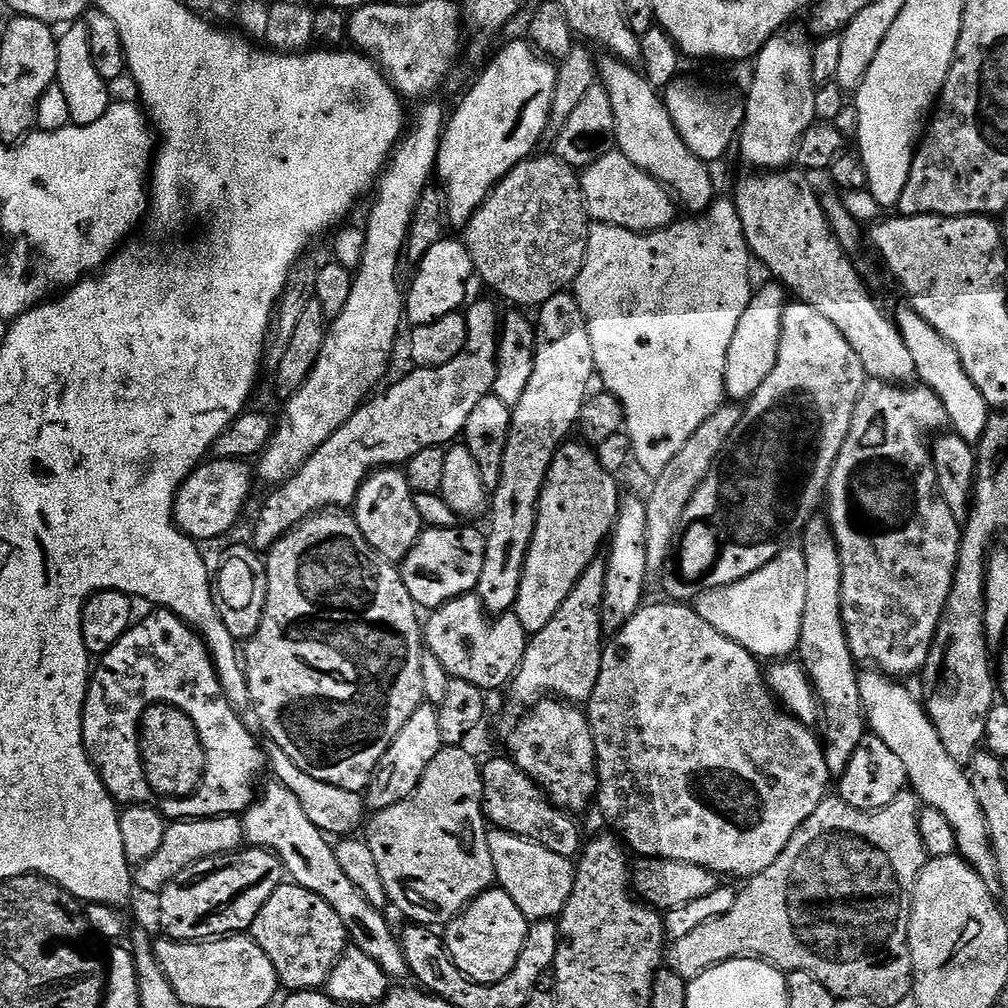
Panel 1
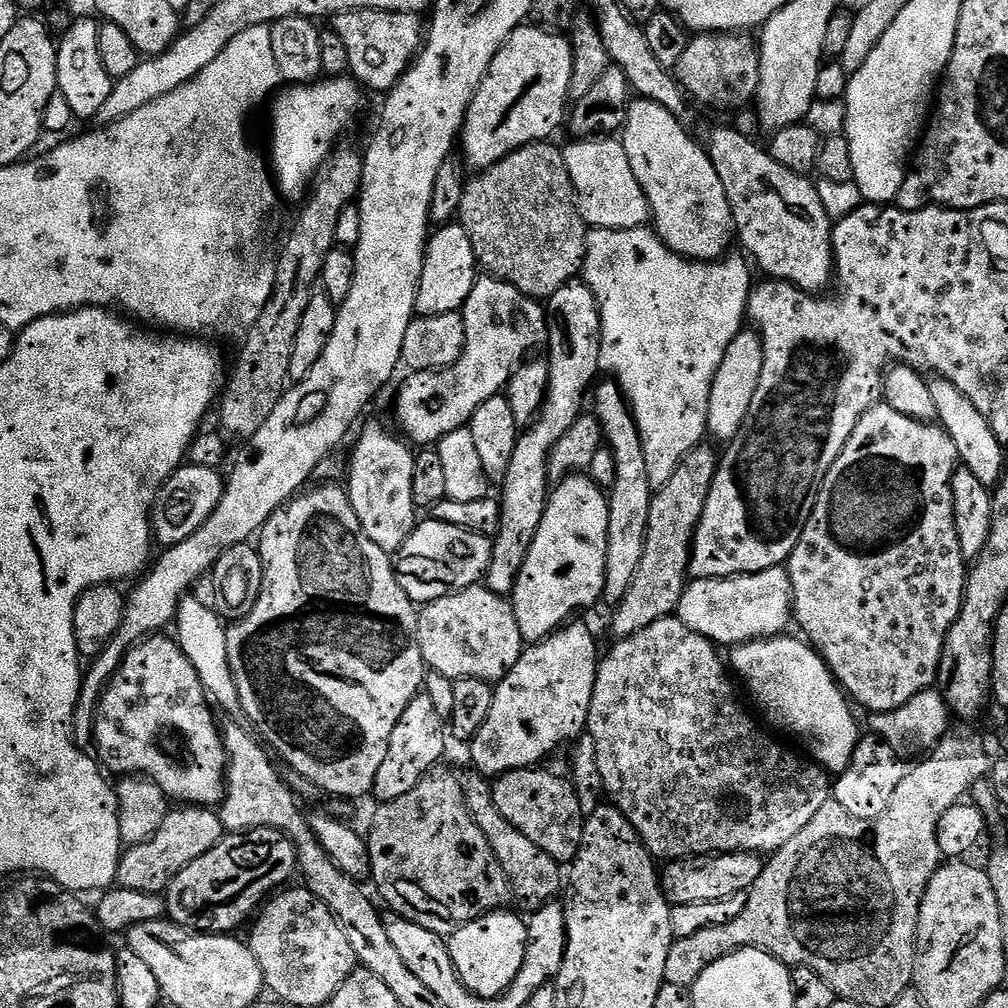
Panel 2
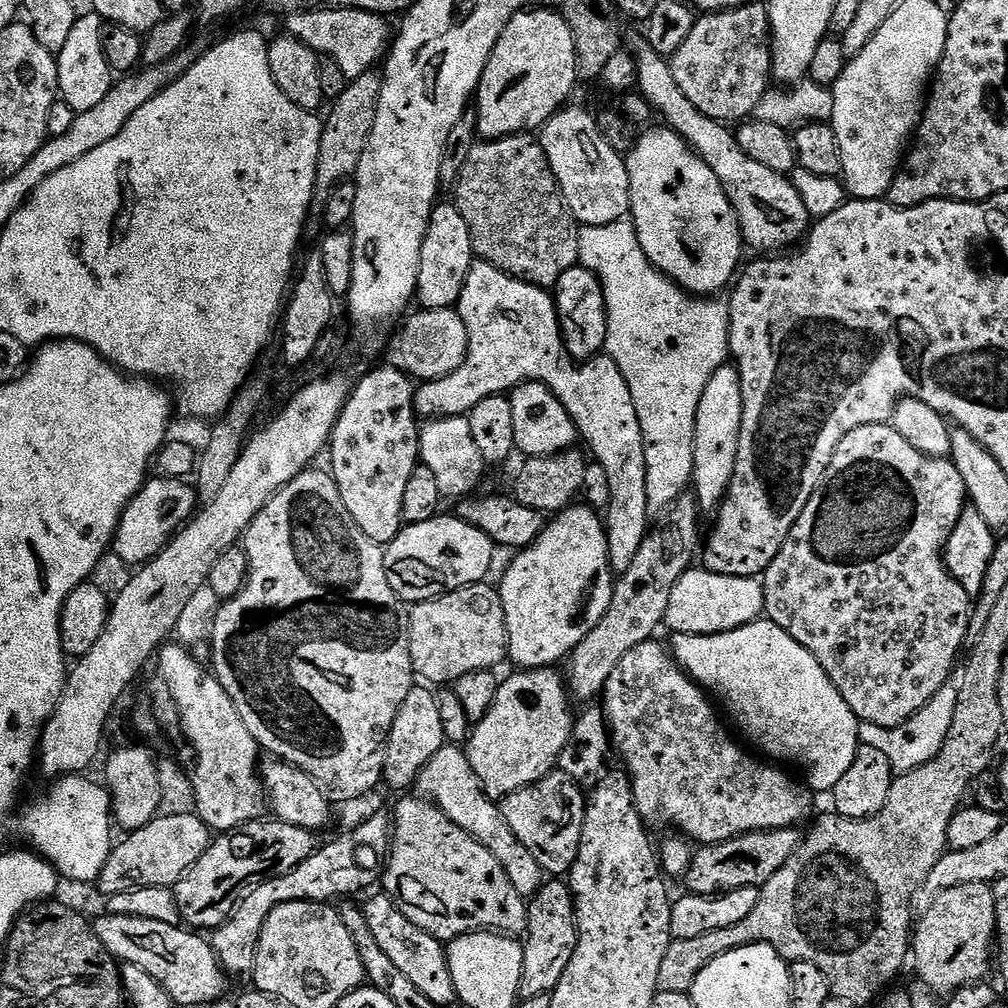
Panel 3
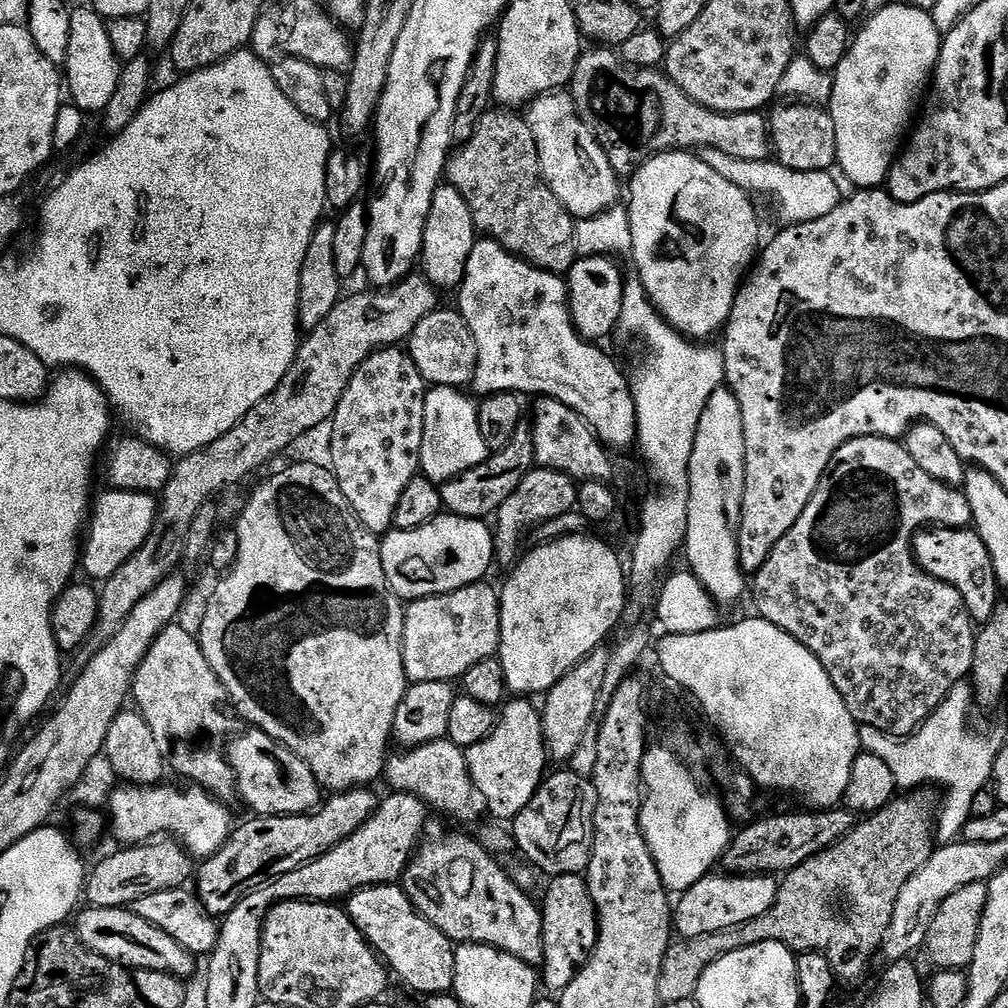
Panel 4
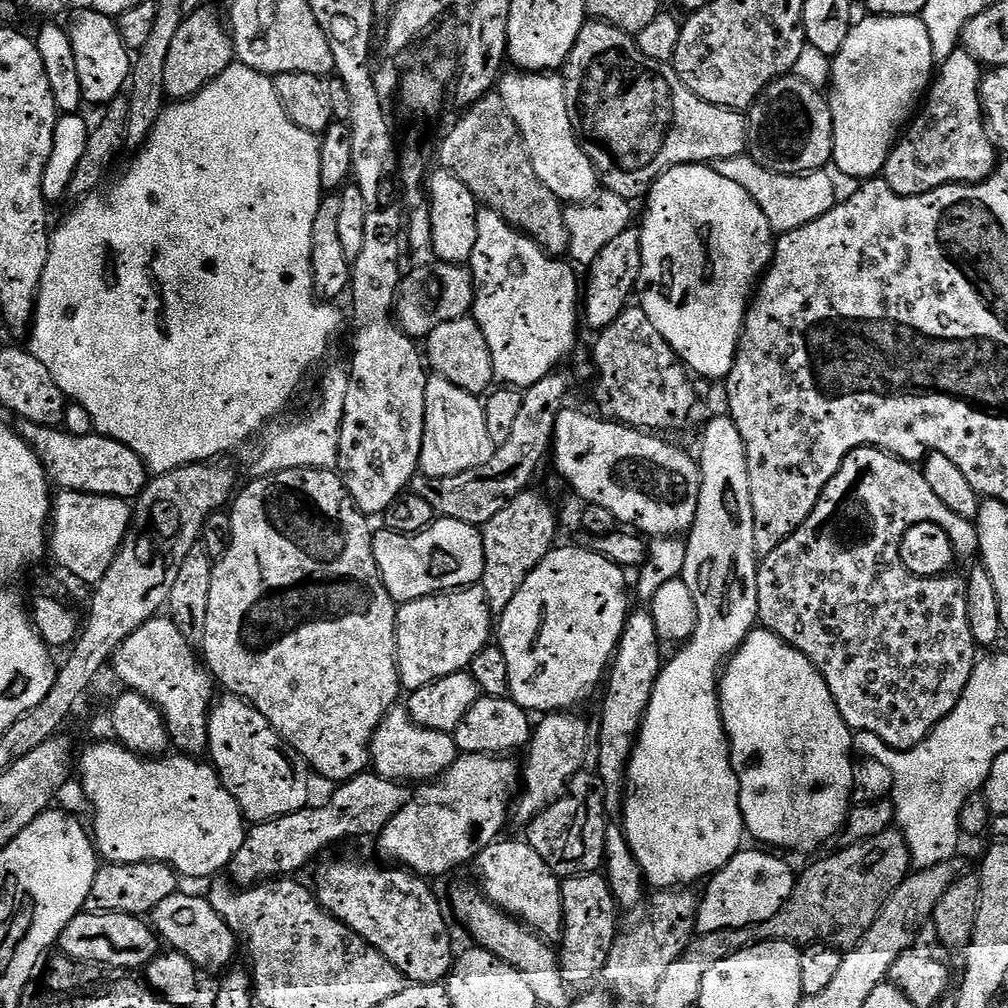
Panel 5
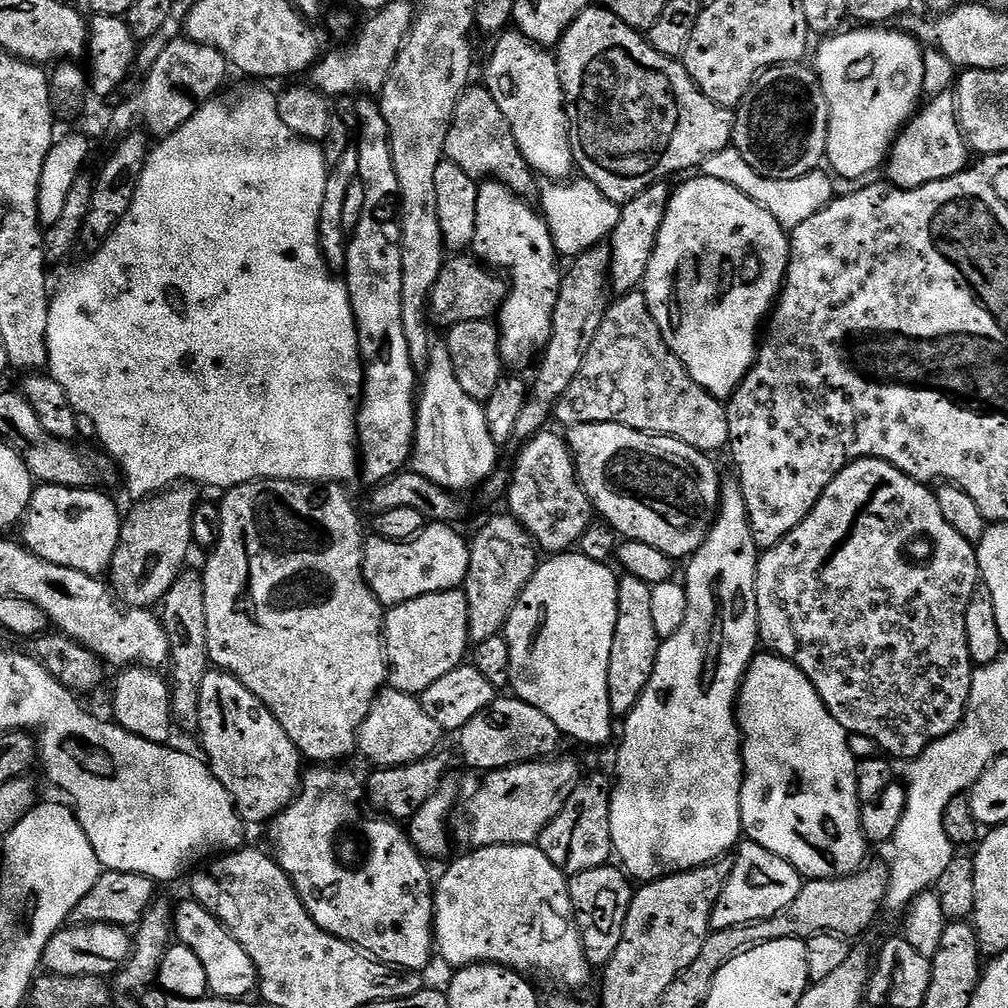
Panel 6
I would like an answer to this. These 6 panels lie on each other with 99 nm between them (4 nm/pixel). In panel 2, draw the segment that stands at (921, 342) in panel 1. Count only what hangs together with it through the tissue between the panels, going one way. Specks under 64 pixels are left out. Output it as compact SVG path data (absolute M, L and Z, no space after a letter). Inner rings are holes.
M933 379L931 386L936 407L936 420L939 427L950 434L960 455L960 464L968 468L970 474L974 474L974 478L978 478L978 482L987 486L999 484L1000 477L1006 472L1006 468L1004 468L1006 448L986 422L986 418L982 418L982 414L978 414L978 406L974 406L974 402L970 402L970 398L966 398L966 394L962 394L962 390L955 388L948 380Z

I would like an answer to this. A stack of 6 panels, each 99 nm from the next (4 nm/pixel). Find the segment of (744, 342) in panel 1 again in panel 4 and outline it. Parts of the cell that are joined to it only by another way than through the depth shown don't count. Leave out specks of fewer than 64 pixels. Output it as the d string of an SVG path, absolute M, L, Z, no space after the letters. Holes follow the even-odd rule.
M721 386L718 390L714 390L714 394L710 394L710 400L706 402L706 410L702 410L702 419L698 422L698 430L694 438L694 454L690 454L690 470L688 471L688 481L690 482L690 506L688 507L688 529L686 530L686 538L684 539L683 551L688 552L688 564L692 575L698 578L698 582L702 582L702 586L709 592L716 601L717 605L736 604L740 599L746 596L746 573L740 566L740 555L738 554L738 530L740 529L740 519L742 518L742 494L746 486L746 434L742 426L742 406L738 406L738 398L734 398L734 394L727 386Z

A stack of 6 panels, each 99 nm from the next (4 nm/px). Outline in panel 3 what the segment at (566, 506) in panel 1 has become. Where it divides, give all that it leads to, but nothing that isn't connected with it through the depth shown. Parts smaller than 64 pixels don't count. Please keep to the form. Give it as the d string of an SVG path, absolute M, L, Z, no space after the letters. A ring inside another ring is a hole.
M576 502L557 512L545 523L542 534L529 546L519 551L512 566L505 570L498 583L500 601L504 607L508 631L508 656L517 669L550 668L567 661L572 651L602 622L606 610L612 605L614 573L608 563L608 533L597 509Z

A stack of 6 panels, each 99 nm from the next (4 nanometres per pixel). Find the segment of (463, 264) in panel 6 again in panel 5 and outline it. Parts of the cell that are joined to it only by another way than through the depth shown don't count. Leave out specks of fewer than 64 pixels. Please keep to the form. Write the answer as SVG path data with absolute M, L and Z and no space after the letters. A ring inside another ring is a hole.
M420 264L403 273L400 288L396 291L394 319L406 335L420 342L429 336L442 322L454 322L469 315L476 301L476 287L472 285L472 273L462 264Z

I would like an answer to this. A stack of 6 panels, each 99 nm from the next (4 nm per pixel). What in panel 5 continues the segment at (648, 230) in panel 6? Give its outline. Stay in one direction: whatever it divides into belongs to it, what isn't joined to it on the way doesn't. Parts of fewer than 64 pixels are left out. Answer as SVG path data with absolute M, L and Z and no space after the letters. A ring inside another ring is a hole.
M635 227L627 228L618 238L606 242L602 246L602 254L590 262L592 268L588 272L588 285L582 288L582 320L595 330L602 330L613 324L629 307L631 298L637 291L642 270L642 246L640 233Z

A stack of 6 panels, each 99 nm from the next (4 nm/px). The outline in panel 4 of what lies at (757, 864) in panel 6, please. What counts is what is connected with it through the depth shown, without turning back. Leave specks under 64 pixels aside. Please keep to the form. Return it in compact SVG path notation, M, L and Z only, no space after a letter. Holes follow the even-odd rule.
M709 874L702 877L690 890L679 893L674 904L674 932L679 939L702 938L702 934L718 934L730 926L742 926L754 918L762 918L776 901L780 889L777 877Z

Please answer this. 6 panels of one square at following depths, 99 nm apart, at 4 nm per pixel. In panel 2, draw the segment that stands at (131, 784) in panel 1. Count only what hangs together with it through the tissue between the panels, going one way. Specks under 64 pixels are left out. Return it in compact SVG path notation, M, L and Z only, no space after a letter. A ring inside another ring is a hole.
M149 636L139 646L133 647L121 664L119 672L112 677L110 686L105 688L104 695L96 706L92 726L94 749L96 748L94 756L109 773L117 772L120 778L135 777L132 776L135 772L141 772L144 775L141 777L144 778L154 778L160 760L156 760L156 748L152 748L152 736L156 736L156 728L160 728L160 724L176 724L176 728L184 728L184 736L188 736L188 744L192 744L192 752L196 752L196 764L192 764L188 772L176 772L176 776L172 776L170 772L163 775L163 778L169 779L169 789L165 795L169 801L179 802L184 806L216 806L226 795L226 744L222 739L222 732L216 729L216 724L212 721L213 709L210 707L208 694L198 678L198 670L194 670L190 658L186 658L179 643L169 636Z

